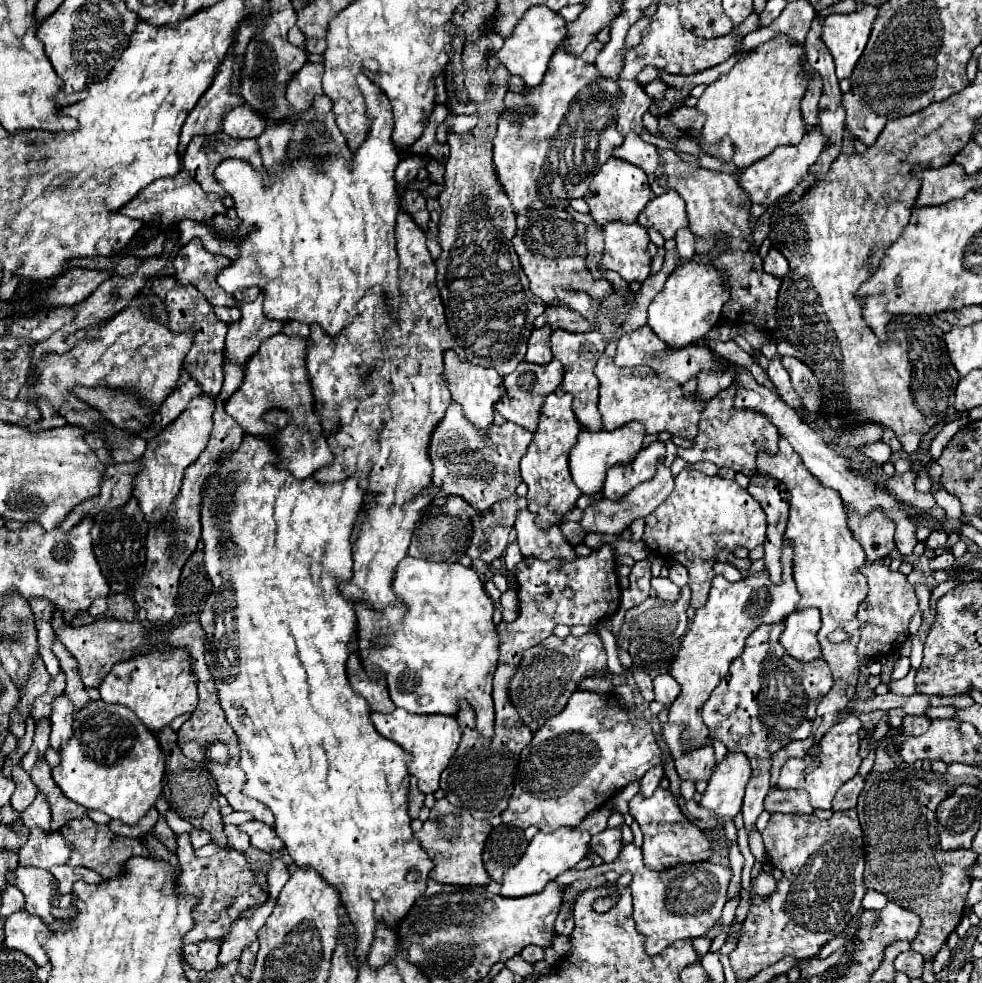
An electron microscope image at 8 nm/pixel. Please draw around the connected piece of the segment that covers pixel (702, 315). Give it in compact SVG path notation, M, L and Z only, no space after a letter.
M686 262L670 274L662 292L652 300L648 308L648 326L668 348L684 348L708 334L708 330L718 322L720 310L728 298L730 294L724 278L714 266Z

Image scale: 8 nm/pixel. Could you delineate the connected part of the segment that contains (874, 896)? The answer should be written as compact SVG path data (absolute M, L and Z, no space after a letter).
M868 889L862 899L862 908L866 910L881 910L886 906L888 897L881 892Z

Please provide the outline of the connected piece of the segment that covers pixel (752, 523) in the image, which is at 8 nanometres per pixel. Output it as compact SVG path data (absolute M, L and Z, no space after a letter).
M684 468L676 476L676 488L668 496L668 500L664 500L650 516L646 516L646 530L644 530L642 540L646 542L650 552L654 552L656 556L680 562L682 566L688 568L688 574L690 574L688 584L692 588L692 606L700 608L708 600L710 582L714 578L712 566L716 562L716 552L720 548L734 550L736 546L744 546L744 548L752 550L752 548L764 544L766 530L768 530L768 522L766 522L766 516L764 516L760 502L754 496L750 496L746 488L738 486L736 480L724 480L720 476L706 476L698 470Z

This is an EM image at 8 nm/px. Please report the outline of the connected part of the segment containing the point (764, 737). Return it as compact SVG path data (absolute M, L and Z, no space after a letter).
M782 622L760 626L752 632L744 652L730 664L726 678L704 704L704 724L710 730L710 740L722 742L728 752L744 752L752 764L754 784L746 786L742 806L744 830L748 834L756 828L756 818L762 814L762 804L770 790L766 752L774 754L792 740L806 740L814 728L816 708L832 686L828 664L822 658L812 662L794 660L780 646L780 632Z

